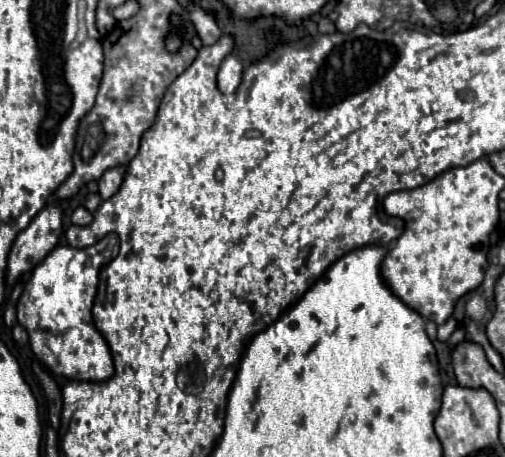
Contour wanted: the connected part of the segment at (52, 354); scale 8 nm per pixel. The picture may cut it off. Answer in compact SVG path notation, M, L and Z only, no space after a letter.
M108 233L102 241L76 249L60 245L34 269L18 301L18 323L28 331L34 355L54 373L78 381L106 381L114 373L104 337L94 327L92 307L98 293L100 271L118 255L118 235Z

